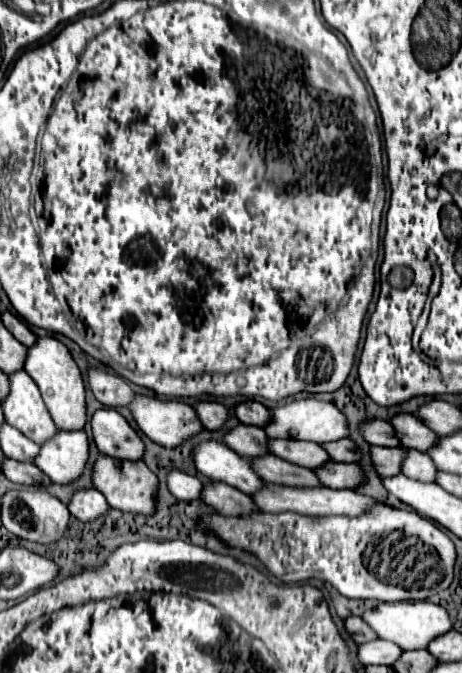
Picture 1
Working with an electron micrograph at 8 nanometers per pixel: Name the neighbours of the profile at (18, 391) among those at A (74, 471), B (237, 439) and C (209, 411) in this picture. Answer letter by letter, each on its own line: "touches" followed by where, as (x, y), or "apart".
A: touches (49, 438)
B: apart
C: apart

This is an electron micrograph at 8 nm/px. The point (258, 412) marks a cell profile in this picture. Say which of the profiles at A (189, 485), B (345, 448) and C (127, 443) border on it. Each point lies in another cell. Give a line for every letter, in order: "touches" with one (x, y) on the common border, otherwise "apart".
A: apart
B: apart
C: apart

